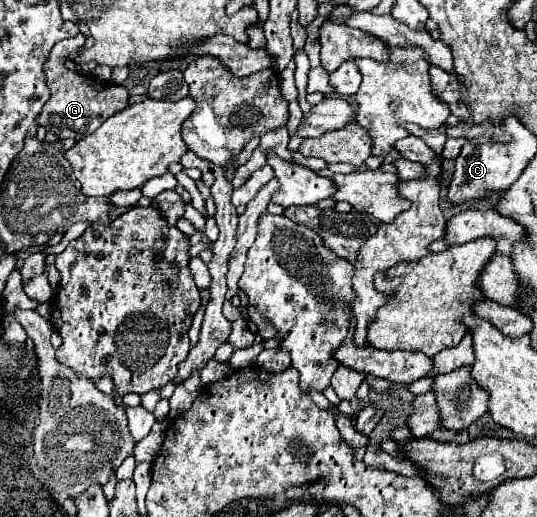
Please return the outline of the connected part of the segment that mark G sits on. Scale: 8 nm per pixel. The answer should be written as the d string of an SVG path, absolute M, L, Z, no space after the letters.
M76 35L74 39L60 41L52 49L52 53L44 65L46 85L52 91L52 95L46 101L44 111L38 115L38 125L46 127L60 139L70 137L70 139L78 141L78 139L86 137L86 135L94 133L98 129L98 125L102 125L110 115L114 115L116 111L120 111L128 105L128 91L122 85L98 85L92 81L92 77L80 75L66 67L68 53L76 51L80 45L84 45L84 41L86 41L84 35Z

